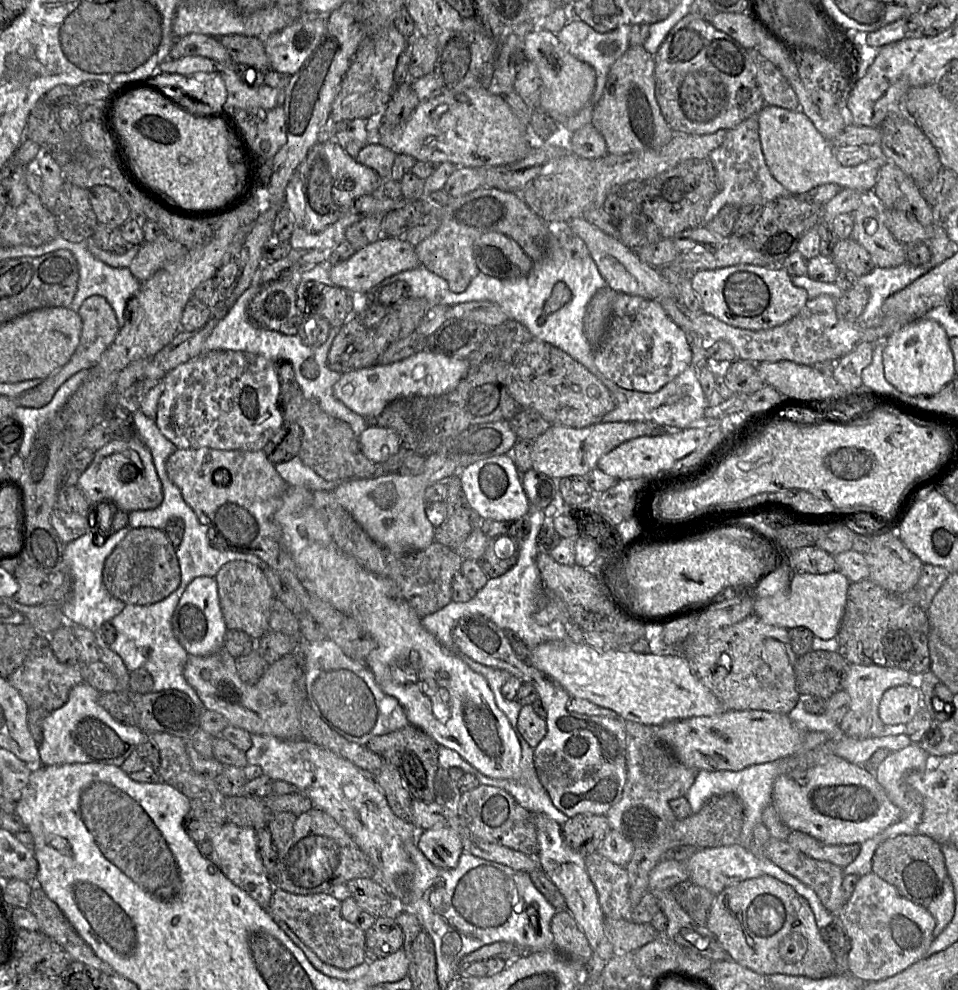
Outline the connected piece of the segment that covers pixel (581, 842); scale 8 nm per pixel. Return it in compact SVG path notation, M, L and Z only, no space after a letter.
M577 814L561 826L565 843L583 856L595 852L610 829L607 816L595 814Z

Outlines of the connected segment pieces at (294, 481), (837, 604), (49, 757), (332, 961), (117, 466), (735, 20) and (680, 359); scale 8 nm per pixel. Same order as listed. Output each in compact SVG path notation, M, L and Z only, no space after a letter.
M298 455L286 462L275 464L275 468L289 487L305 487L311 490L325 490L333 492L334 489L344 481L325 480L313 469L305 465Z
M840 571L826 574L795 572L786 589L781 589L771 596L754 599L753 614L766 624L786 629L807 628L815 637L830 640L838 633L850 583Z
M86 682L73 687L67 702L42 721L43 740L38 744L40 765L101 763L120 767L132 751L147 740L139 728L116 721L99 703L99 691Z
M275 889L268 909L274 921L282 921L326 964L342 970L349 970L365 961L365 931L355 923L346 921L341 914L341 902L328 893L314 895L296 895L281 889Z
M138 435L127 440L112 438L98 449L89 467L79 476L77 485L92 508L107 502L111 504L111 509L130 513L135 510L155 509L163 501L162 484L152 455Z
M717 13L711 22L717 30L726 33L745 49L757 49L756 28L744 13Z
M617 293L606 334L594 352L594 362L598 370L618 386L628 390L655 393L690 366L692 351L685 331L674 323L657 300Z

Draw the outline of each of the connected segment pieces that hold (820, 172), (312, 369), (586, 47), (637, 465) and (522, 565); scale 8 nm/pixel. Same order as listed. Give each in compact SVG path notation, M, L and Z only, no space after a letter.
M765 105L759 115L759 135L766 164L773 177L792 195L833 183L862 193L872 193L880 168L887 161L882 155L851 167L842 166L836 158L836 148L799 109L787 110Z
M253 283L235 302L227 314L218 320L203 344L207 351L241 351L260 355L273 362L288 361L292 364L295 380L300 386L305 400L316 400L327 414L347 422L359 437L368 427L365 417L355 413L333 394L333 387L341 374L327 367L327 356L333 340L339 333L338 327L331 327L327 340L318 347L306 346L296 335L285 335L277 331L257 326L249 317L249 305L264 284Z
M576 20L564 25L564 27L557 34L555 34L559 42L572 56L579 61L589 64L595 70L596 74L595 89L588 103L579 112L569 117L566 121L558 123L564 125L570 133L575 132L585 125L591 124L593 109L603 94L611 66L630 47L630 30L631 26L622 25L613 31L607 33L598 33L583 21Z
M705 427L684 428L657 436L641 436L623 442L603 455L597 468L619 480L646 478L660 472L673 472L676 463L706 443L709 430Z
M543 509L538 510L530 517L530 531L526 537L519 539L520 552L518 559L510 570L499 577L488 579L485 586L478 590L469 601L455 602L452 600L440 610L421 618L423 627L433 634L444 648L458 655L473 671L481 674L487 680L494 694L496 705L507 716L520 743L522 751L522 770L524 770L525 762L529 764L530 759L533 759L534 748L527 743L517 727L518 715L522 705L515 699L507 700L501 693L501 688L510 676L510 673L502 669L481 664L460 652L453 639L453 628L458 620L464 616L482 615L491 620L502 630L515 633L528 646L530 651L546 641L570 640L567 637L567 631L564 625L559 620L553 620L549 624L538 624L534 620L534 613L537 610L545 608L548 600L548 592L546 592L544 588L544 583L536 564L536 556L538 554L536 537L544 520L545 514Z

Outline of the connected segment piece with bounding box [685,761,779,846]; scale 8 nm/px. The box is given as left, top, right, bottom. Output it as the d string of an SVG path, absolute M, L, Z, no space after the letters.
M779 761L756 764L739 771L708 771L699 770L695 781L685 797L688 800L693 814L713 796L727 793L735 794L742 802L745 810L745 821L740 836L740 843L744 846L752 844L754 827L761 823L763 810L771 804L773 784L779 776Z

